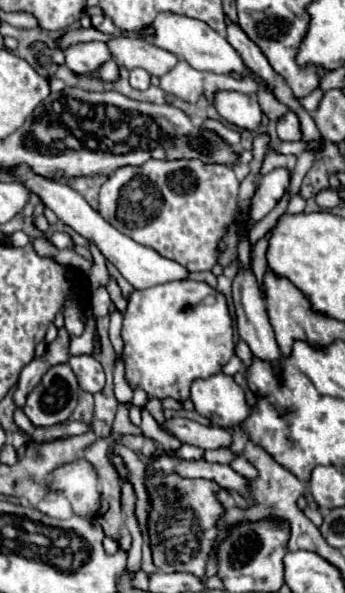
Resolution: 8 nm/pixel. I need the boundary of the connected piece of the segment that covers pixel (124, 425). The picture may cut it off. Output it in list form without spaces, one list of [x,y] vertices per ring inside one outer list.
[[[120,405],[120,409],[118,409],[118,413],[116,413],[116,421],[114,421],[114,437],[118,437],[118,435],[126,435],[126,433],[136,433],[136,435],[140,435],[140,427],[136,427],[134,423],[130,423],[130,417],[128,417],[128,411],[126,411],[126,407],[132,407],[132,405]]]

